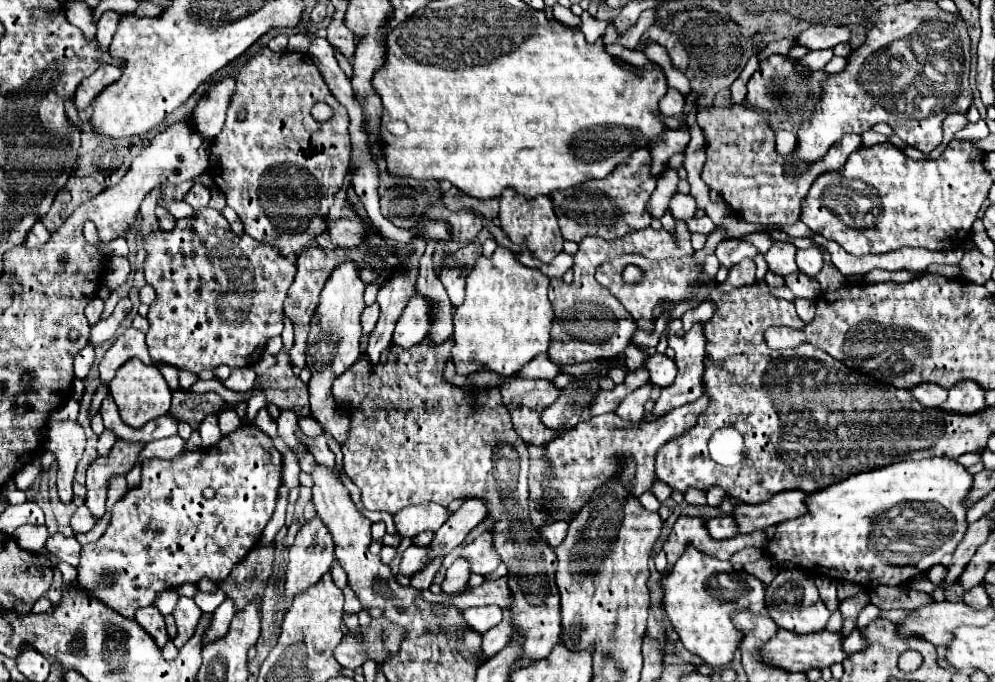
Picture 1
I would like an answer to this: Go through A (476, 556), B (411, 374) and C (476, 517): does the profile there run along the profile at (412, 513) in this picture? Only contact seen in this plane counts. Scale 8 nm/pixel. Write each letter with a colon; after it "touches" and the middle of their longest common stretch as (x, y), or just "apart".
A: apart
B: touches (421, 502)
C: touches (444, 523)

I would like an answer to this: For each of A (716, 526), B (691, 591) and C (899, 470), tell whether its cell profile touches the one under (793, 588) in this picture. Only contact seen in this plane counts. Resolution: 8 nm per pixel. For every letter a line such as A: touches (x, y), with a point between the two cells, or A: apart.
A: apart
B: touches (765, 600)
C: touches (798, 567)

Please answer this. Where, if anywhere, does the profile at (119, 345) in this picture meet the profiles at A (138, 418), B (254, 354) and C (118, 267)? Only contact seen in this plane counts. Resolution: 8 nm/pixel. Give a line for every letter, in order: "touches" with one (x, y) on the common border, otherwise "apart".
A: touches (129, 360)
B: touches (147, 351)
C: apart

